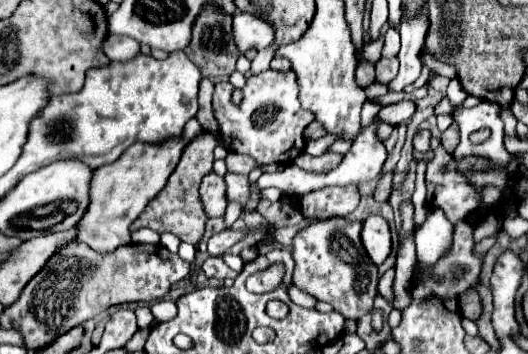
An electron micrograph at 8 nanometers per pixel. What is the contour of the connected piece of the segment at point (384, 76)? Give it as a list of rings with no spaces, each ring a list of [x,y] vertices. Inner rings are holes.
[[[380,59],[376,63],[376,83],[388,85],[398,73],[398,59]]]

